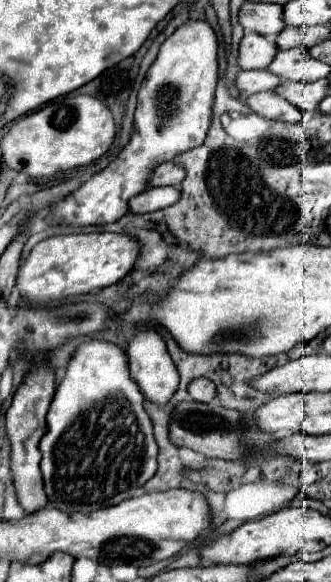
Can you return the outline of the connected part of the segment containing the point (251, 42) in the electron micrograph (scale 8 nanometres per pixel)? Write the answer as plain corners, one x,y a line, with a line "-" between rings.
245,34
239,46
239,66
241,70
267,68
277,54
277,44
261,34

